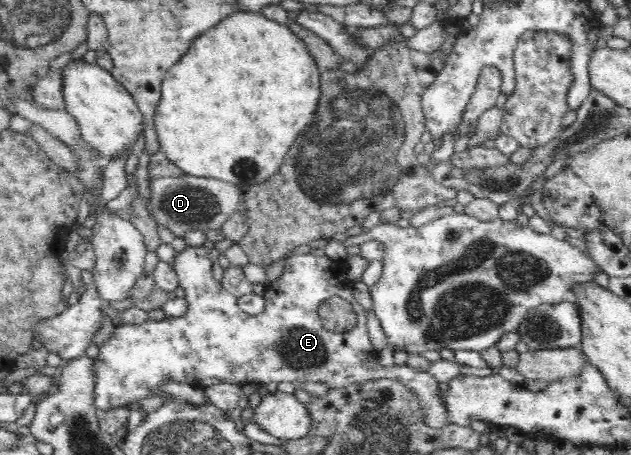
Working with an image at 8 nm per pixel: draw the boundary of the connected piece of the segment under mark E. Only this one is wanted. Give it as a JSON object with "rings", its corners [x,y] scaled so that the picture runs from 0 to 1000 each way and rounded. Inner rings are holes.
{"rings":[[[322,538],[317,543],[296,541],[290,552],[284,556],[281,554],[276,569],[273,587],[276,589],[277,602],[282,607],[285,631],[290,633],[295,644],[293,657],[298,664],[298,684],[295,692],[290,692],[290,697],[281,697],[279,701],[271,699],[252,708],[238,703],[231,710],[227,710],[225,714],[189,716],[182,723],[182,727],[179,727],[176,745],[173,745],[170,754],[163,754],[163,758],[157,765],[157,776],[151,789],[151,804],[155,822],[151,851],[151,892],[154,892],[154,899],[182,899],[182,895],[201,892],[204,888],[220,884],[223,877],[231,875],[242,864],[249,864],[249,851],[252,851],[252,846],[255,846],[261,833],[274,833],[282,842],[295,842],[319,855],[325,855],[328,851],[334,851],[334,846],[342,846],[347,842],[388,846],[388,837],[401,837],[401,848],[418,848],[426,842],[463,842],[469,848],[479,848],[483,842],[509,842],[509,848],[518,851],[520,857],[544,857],[545,853],[561,848],[563,844],[615,831],[632,837],[632,842],[639,846],[639,853],[645,853],[651,866],[658,866],[658,873],[667,892],[669,910],[672,912],[670,930],[677,941],[681,938],[683,943],[705,943],[705,938],[712,938],[715,934],[716,925],[713,912],[708,905],[708,892],[705,895],[705,881],[702,881],[702,873],[699,873],[699,846],[696,846],[697,840],[691,837],[683,820],[651,811],[651,807],[645,807],[645,802],[631,804],[626,800],[601,800],[601,793],[597,791],[597,774],[594,774],[594,767],[591,767],[591,754],[588,754],[588,747],[585,747],[586,743],[582,723],[582,684],[572,670],[569,670],[569,666],[566,666],[563,659],[563,653],[559,653],[559,622],[552,613],[545,578],[528,574],[528,569],[521,569],[517,558],[512,560],[512,565],[502,565],[502,560],[493,560],[493,556],[483,556],[479,560],[474,558],[468,560],[466,565],[458,565],[458,569],[455,569],[448,602],[436,618],[425,622],[420,631],[420,684],[417,684],[417,688],[410,688],[410,692],[395,692],[395,688],[388,688],[388,684],[382,684],[382,679],[379,679],[379,670],[376,670],[377,655],[371,653],[368,644],[363,644],[353,635],[350,615],[347,611],[344,582],[333,571],[331,558],[331,547],[326,547]],[[529,648],[536,648],[556,668],[559,681],[563,684],[564,697],[567,699],[563,719],[559,723],[545,727],[544,732],[515,723],[509,712],[509,703],[506,703],[506,692],[502,690],[506,670],[509,670],[515,657],[521,657],[521,653],[528,653]]]}

